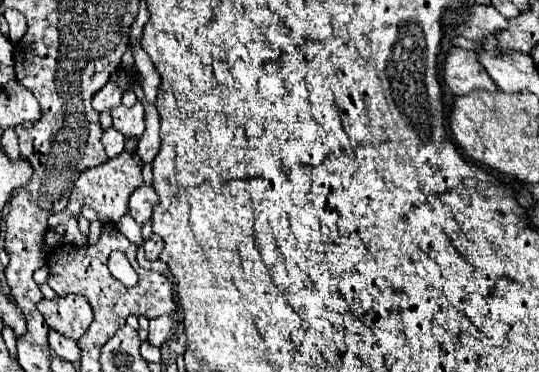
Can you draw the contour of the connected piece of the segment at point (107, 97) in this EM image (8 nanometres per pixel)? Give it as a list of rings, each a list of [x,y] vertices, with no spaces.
[[[108,80],[108,84],[94,94],[94,98],[92,98],[92,108],[94,108],[96,112],[110,110],[110,108],[114,108],[114,106],[120,106],[120,98],[122,98],[120,90],[116,90],[116,84],[114,84],[112,80]]]

